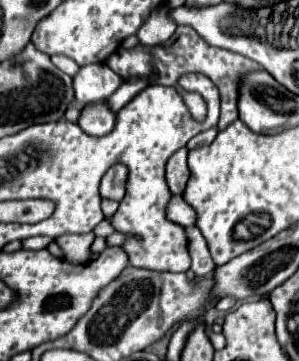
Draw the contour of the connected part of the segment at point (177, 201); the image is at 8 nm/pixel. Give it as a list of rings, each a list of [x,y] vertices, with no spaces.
[[[175,195],[173,201],[167,207],[169,219],[183,225],[183,227],[191,227],[195,225],[195,211],[191,209],[191,205],[187,205],[187,201],[183,201],[183,195]]]

